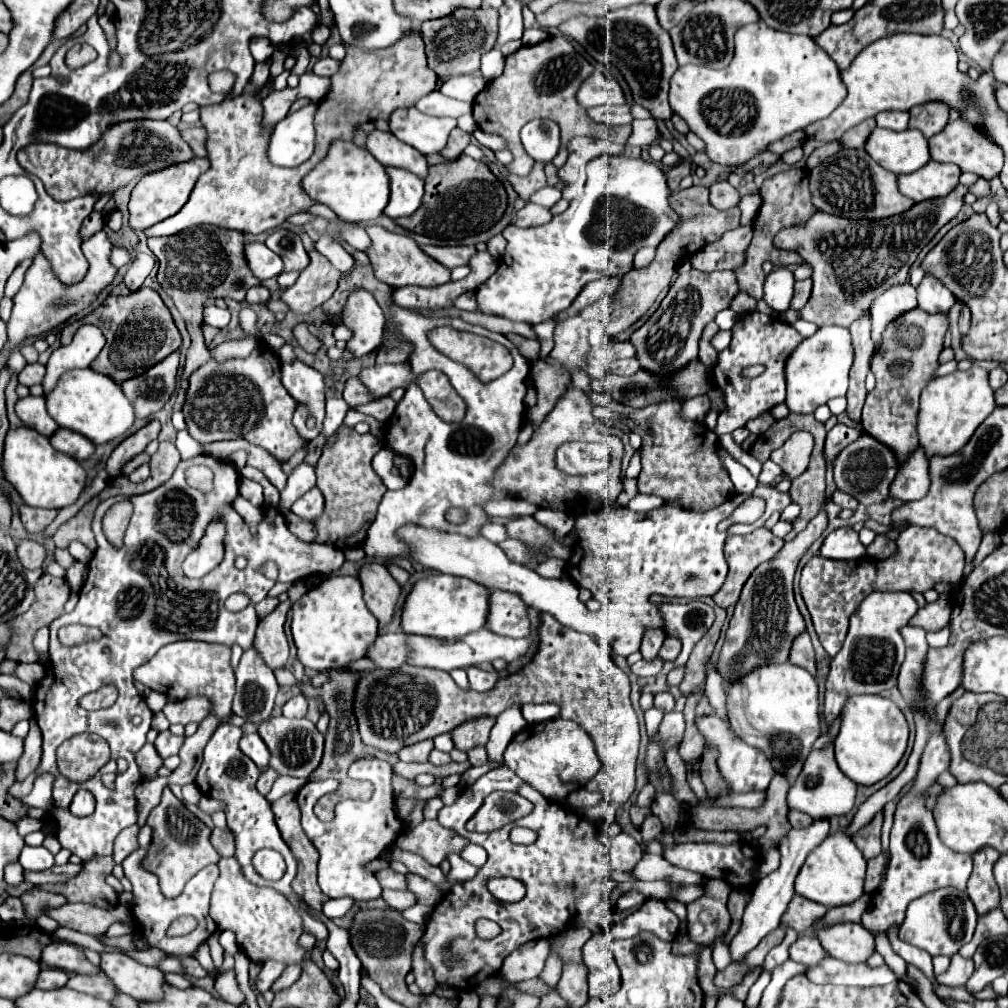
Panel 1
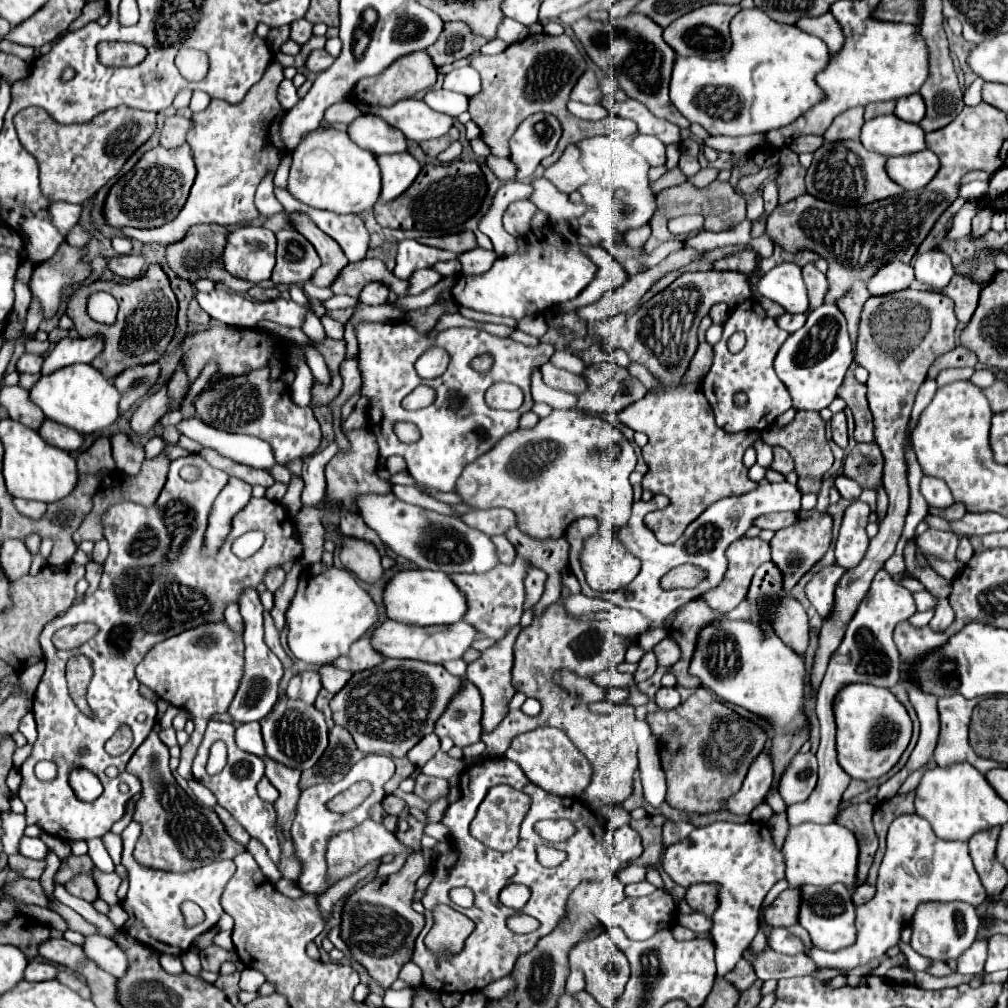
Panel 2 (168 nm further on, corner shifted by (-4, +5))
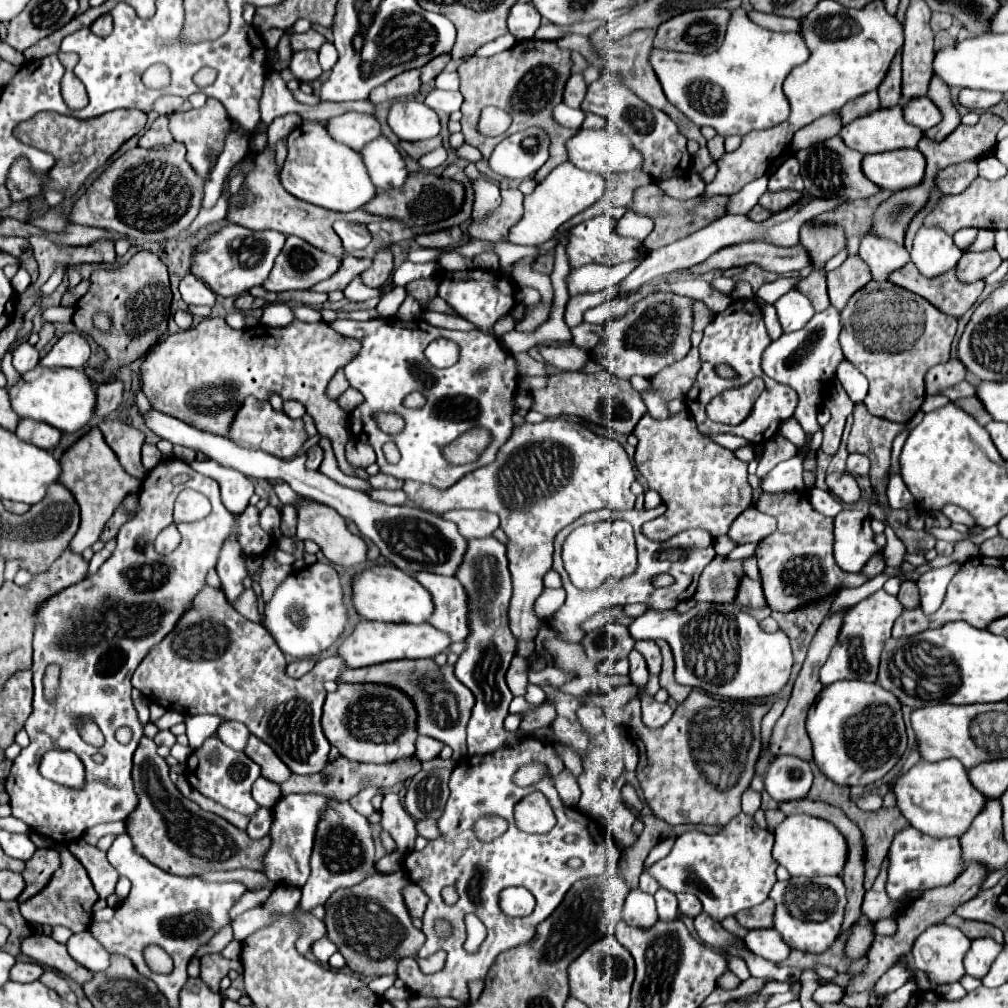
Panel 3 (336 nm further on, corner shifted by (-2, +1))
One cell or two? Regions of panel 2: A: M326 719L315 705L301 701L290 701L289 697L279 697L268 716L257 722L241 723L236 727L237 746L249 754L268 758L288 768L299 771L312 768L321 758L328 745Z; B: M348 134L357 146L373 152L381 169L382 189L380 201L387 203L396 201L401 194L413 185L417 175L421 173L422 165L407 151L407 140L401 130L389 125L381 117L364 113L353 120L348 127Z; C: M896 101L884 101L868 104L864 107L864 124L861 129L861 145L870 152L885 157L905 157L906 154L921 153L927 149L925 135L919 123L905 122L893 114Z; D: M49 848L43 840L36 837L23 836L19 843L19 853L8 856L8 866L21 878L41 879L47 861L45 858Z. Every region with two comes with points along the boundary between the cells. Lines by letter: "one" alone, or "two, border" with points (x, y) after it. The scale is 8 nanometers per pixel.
A: two, border (260, 721), (259, 725), (266, 754)
B: two, border (406, 151), (382, 153), (375, 156)
C: two, border (892, 114), (876, 115), (864, 121)
D: two, border (19, 853), (30, 858), (44, 860)

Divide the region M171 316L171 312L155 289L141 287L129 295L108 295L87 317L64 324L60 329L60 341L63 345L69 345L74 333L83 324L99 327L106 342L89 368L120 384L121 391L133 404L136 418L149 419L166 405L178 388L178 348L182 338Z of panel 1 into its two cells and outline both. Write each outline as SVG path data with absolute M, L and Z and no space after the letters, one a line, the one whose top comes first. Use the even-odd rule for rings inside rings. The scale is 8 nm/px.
M141 287L129 295L108 295L105 301L97 309L93 309L87 317L64 324L60 329L60 341L63 345L69 345L74 333L83 324L99 327L106 342L103 350L89 365L89 368L120 384L132 377L143 375L156 363L160 363L165 357L178 350L182 338L171 316L171 312L155 289Z
M180 351L171 353L143 375L120 383L121 391L133 404L136 418L149 419L159 412L178 388Z

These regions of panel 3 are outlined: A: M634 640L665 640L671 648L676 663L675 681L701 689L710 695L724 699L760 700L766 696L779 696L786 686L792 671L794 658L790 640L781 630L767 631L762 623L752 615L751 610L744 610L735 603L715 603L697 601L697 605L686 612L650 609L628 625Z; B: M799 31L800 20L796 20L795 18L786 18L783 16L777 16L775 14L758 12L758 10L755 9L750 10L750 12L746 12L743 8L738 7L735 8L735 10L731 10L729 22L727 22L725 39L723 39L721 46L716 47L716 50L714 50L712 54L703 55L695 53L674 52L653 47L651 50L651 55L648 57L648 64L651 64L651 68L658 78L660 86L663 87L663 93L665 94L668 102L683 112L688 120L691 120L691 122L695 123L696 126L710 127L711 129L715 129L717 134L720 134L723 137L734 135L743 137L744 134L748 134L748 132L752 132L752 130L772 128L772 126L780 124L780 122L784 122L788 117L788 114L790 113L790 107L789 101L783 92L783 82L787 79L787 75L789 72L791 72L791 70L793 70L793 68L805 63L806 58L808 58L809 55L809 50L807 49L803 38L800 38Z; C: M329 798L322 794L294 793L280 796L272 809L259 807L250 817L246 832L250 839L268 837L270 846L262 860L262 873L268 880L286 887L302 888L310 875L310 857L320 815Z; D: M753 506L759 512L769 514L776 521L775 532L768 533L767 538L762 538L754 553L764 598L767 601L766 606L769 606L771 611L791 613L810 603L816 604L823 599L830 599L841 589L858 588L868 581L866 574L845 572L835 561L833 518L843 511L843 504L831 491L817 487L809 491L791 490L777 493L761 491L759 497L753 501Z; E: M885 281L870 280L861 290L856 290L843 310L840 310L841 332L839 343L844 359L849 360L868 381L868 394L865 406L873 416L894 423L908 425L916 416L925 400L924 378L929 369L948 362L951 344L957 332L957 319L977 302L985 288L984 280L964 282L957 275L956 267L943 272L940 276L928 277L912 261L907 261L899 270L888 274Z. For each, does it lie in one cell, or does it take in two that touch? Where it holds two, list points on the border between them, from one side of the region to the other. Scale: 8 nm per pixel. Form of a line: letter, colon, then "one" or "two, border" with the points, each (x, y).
A: one
B: two, border (747, 12), (746, 16), (752, 22), (762, 27), (773, 31), (794, 31), (798, 33)
C: two, border (272, 809), (272, 821), (267, 828), (266, 836)
D: two, border (808, 491), (808, 500), (812, 506), (817, 511), (832, 518)
E: two, border (888, 280), (921, 295), (944, 314), (957, 318)

